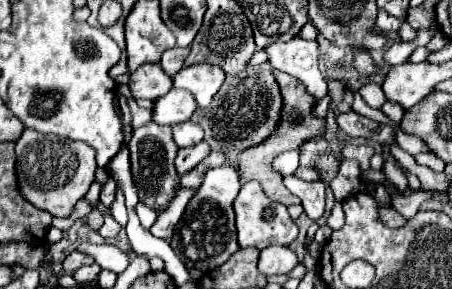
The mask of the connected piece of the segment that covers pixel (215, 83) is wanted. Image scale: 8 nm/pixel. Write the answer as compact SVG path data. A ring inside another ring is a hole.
M195 64L195 66L181 68L175 74L173 76L173 86L189 90L195 96L199 108L205 108L205 106L211 104L215 92L223 84L223 80L225 80L225 72L219 66Z

